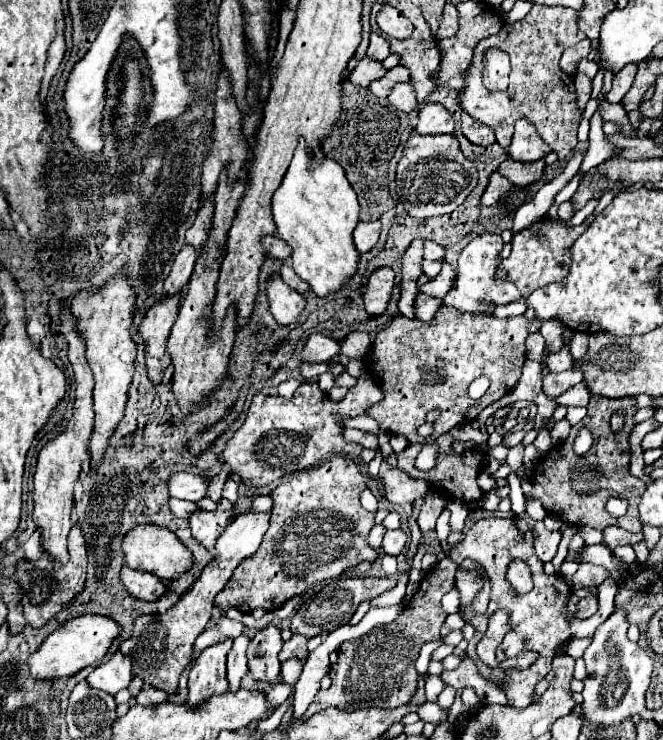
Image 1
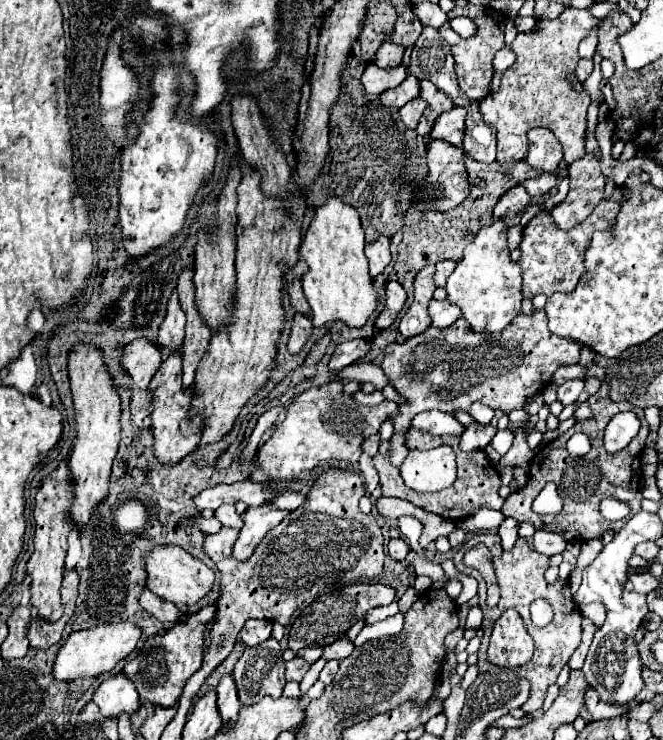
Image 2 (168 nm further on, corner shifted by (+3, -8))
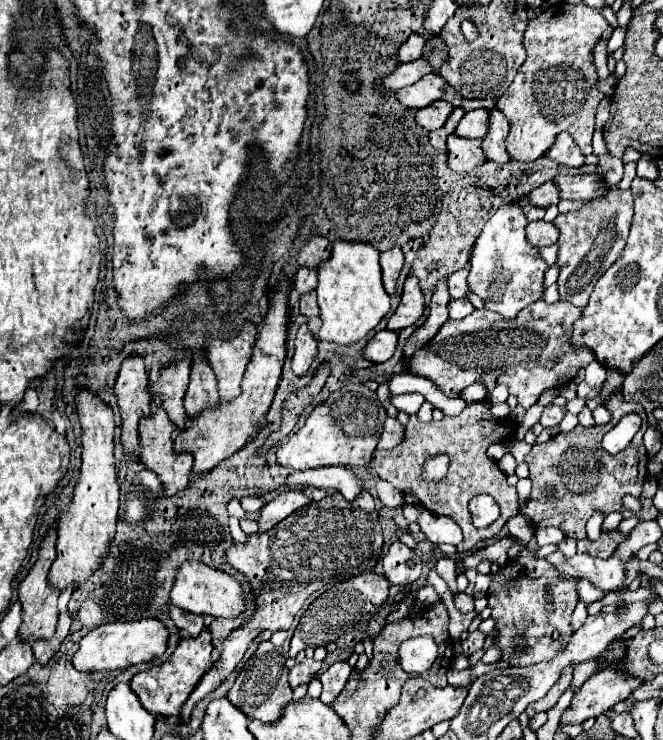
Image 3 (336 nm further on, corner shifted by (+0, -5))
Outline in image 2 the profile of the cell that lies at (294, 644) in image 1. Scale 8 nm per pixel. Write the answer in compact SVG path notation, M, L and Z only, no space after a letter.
M294 657L292 661L286 661L286 679L288 681L300 681L304 677L304 673L308 671L308 663L304 663L304 659Z

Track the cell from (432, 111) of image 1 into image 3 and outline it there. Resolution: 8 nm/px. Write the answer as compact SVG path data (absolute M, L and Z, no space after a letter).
M479 108L465 112L455 134L463 138L483 138L487 130L489 130L489 110Z

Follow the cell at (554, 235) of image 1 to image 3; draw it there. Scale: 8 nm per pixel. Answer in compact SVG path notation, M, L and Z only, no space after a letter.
M611 190L597 202L589 202L575 212L557 216L555 226L561 230L559 256L557 256L557 262L561 266L561 274L557 280L561 300L567 300L577 308L587 306L595 282L619 258L621 250L625 248L631 218L633 218L631 190Z

